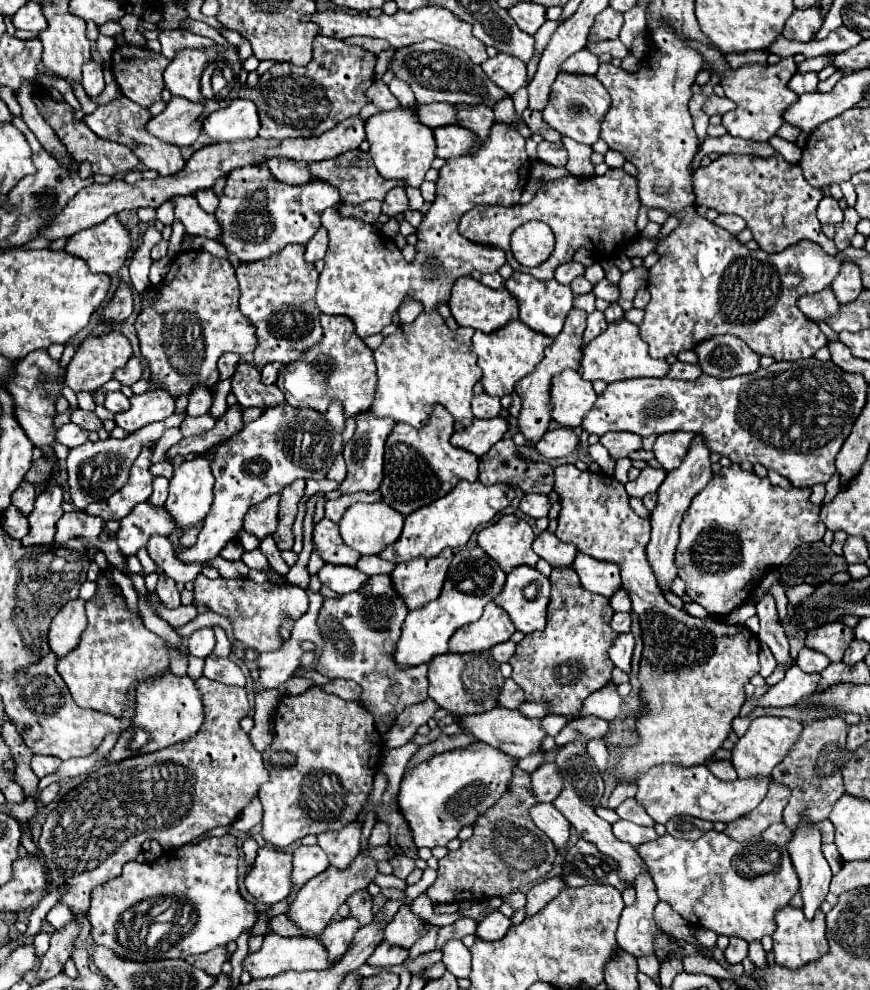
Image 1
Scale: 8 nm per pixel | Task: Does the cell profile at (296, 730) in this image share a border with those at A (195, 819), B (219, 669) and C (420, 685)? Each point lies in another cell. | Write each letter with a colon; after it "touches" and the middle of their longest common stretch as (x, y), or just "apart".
A: touches (267, 771)
B: apart
C: touches (373, 717)

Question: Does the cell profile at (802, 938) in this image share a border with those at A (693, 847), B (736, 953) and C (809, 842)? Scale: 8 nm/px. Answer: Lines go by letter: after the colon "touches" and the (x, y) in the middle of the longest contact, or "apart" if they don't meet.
A: touches (775, 918)
B: apart
C: touches (806, 917)

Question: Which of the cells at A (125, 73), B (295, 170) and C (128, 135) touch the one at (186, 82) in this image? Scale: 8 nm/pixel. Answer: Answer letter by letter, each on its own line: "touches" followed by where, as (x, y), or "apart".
A: touches (163, 74)
B: apart
C: apart

